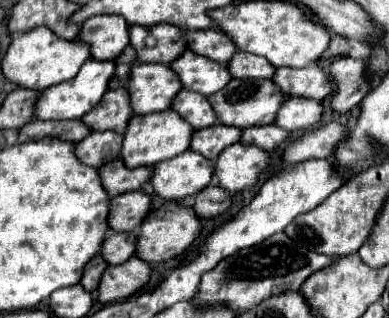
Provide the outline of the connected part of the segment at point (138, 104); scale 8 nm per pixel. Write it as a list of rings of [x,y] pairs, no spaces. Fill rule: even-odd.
[[[136,64],[130,74],[128,92],[134,114],[168,110],[182,90],[182,82],[166,64]]]

